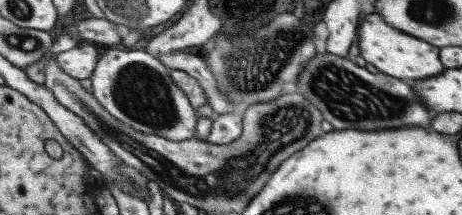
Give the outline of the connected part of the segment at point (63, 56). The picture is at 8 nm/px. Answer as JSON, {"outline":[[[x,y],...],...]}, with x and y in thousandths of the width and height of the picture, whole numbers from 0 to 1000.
{"outline":[[[177,200],[126,251],[126,293],[165,367],[199,363],[216,274],[206,200]]]}

